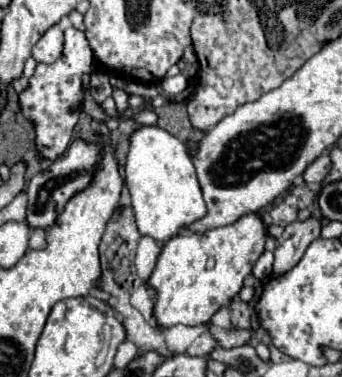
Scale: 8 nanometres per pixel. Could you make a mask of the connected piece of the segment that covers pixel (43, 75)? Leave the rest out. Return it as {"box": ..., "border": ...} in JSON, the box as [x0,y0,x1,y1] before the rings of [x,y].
{"box":[20,27,94,159],"border":[[[68,27],[64,31],[64,51],[62,57],[50,65],[38,63],[34,75],[30,77],[30,85],[26,91],[20,93],[20,109],[24,117],[28,117],[36,125],[36,147],[42,157],[58,159],[72,141],[72,129],[78,123],[76,111],[72,111],[82,99],[82,75],[92,73],[94,57],[84,37],[84,31],[76,27]]]}

